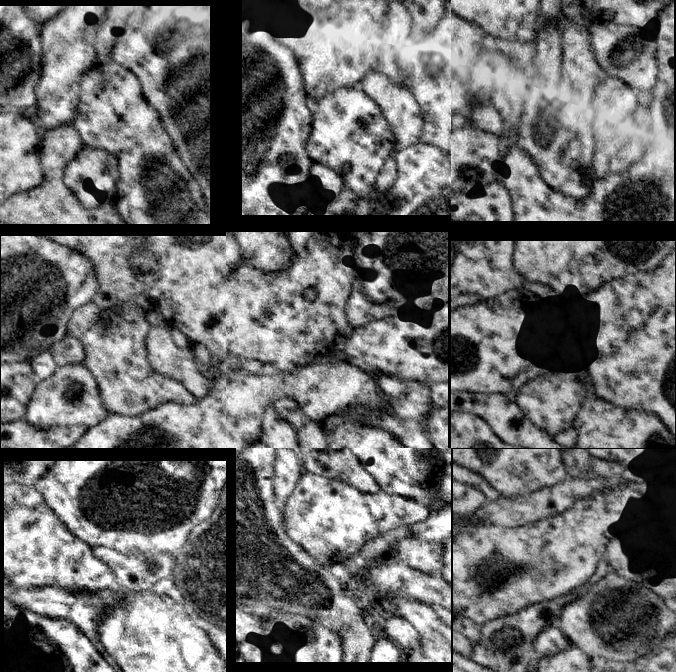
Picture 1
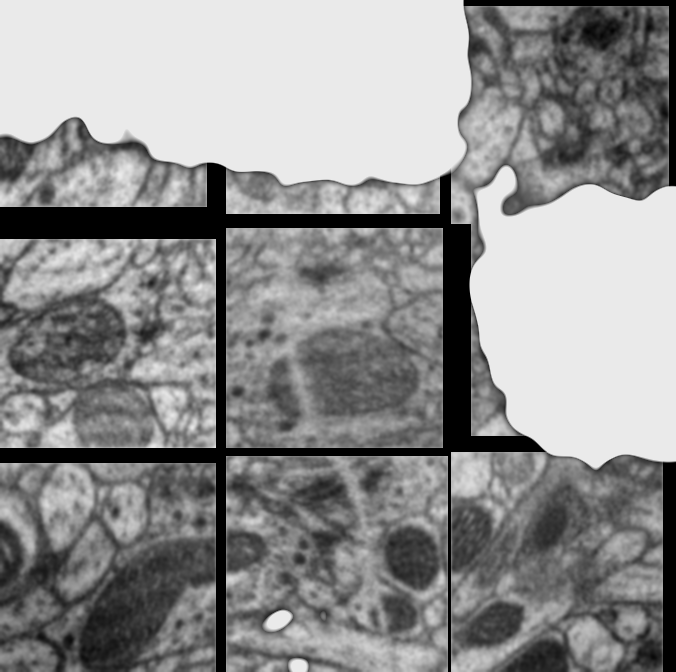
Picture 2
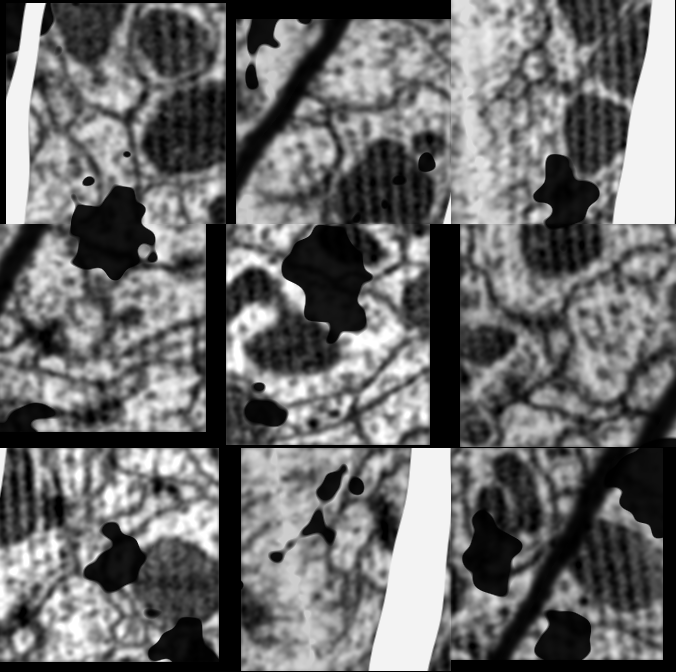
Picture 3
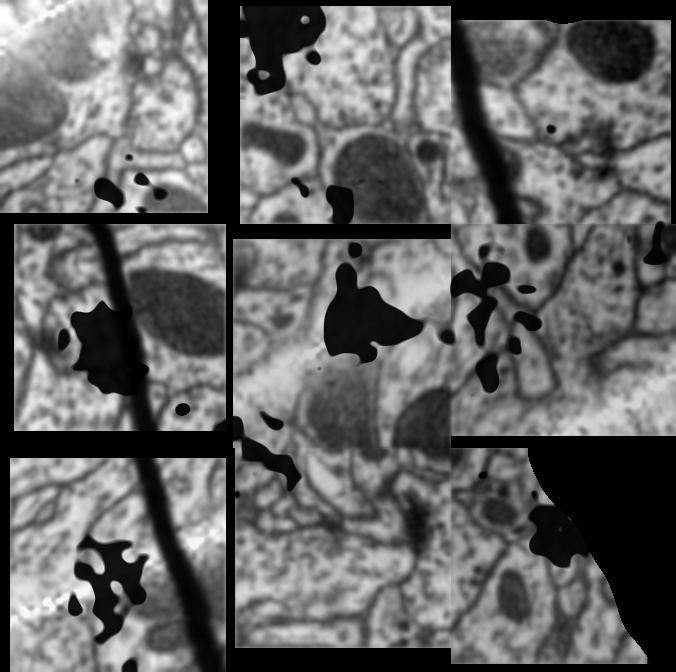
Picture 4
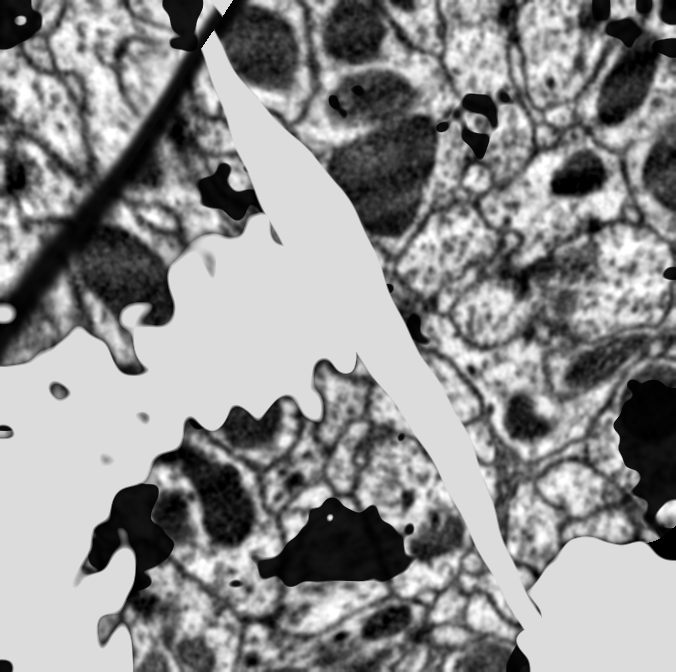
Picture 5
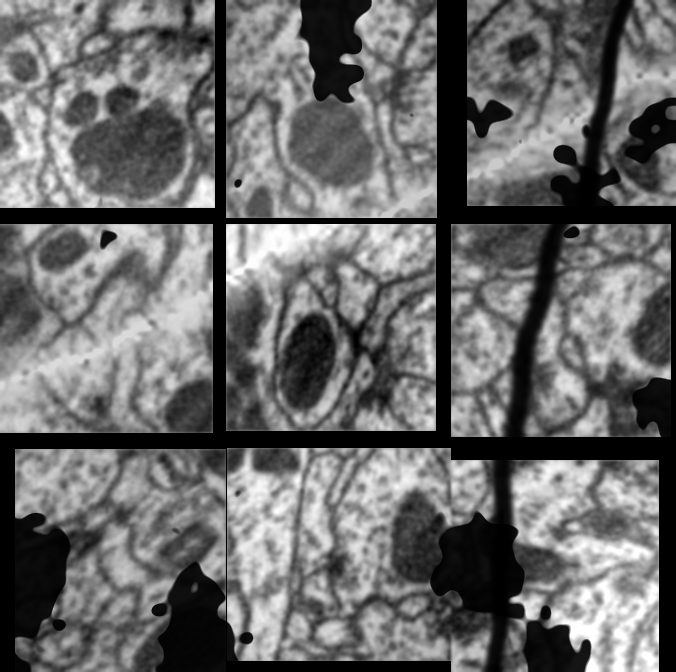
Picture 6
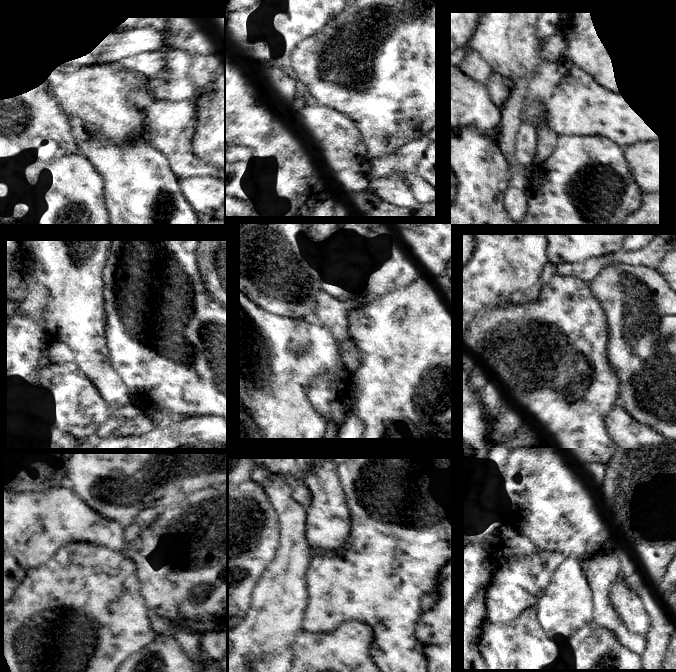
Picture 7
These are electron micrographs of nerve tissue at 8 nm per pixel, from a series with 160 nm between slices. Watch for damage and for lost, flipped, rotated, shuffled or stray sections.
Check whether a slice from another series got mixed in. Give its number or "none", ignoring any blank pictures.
2

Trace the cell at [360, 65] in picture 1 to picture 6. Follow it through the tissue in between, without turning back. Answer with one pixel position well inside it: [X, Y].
[378, 22]

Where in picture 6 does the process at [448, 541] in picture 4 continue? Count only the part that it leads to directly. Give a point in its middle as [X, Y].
[316, 539]

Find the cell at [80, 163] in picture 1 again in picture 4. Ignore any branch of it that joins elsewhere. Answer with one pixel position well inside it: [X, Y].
[18, 175]

